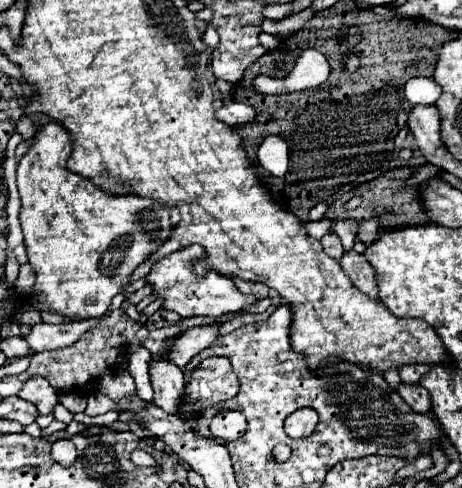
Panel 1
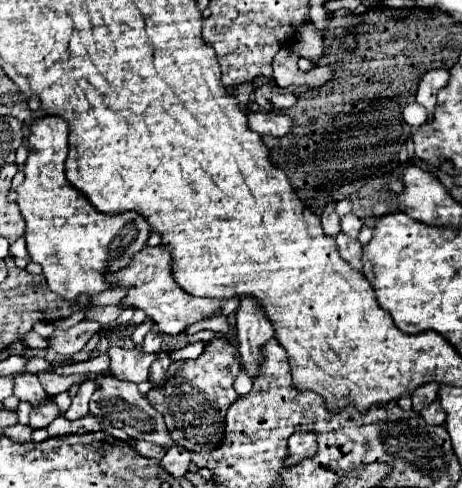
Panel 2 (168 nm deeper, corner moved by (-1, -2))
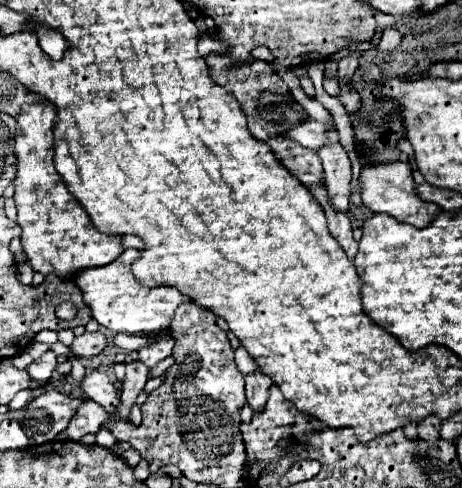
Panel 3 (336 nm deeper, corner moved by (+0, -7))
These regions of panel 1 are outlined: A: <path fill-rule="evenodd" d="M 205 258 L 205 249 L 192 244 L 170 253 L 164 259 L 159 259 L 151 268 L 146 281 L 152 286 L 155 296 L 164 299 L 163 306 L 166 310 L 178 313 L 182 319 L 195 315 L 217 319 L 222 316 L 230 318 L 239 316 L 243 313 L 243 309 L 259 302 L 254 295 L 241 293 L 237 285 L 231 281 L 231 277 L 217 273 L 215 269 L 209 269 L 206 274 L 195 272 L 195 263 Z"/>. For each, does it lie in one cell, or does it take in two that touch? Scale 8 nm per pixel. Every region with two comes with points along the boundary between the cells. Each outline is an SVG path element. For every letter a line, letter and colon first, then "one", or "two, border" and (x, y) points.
A: one

